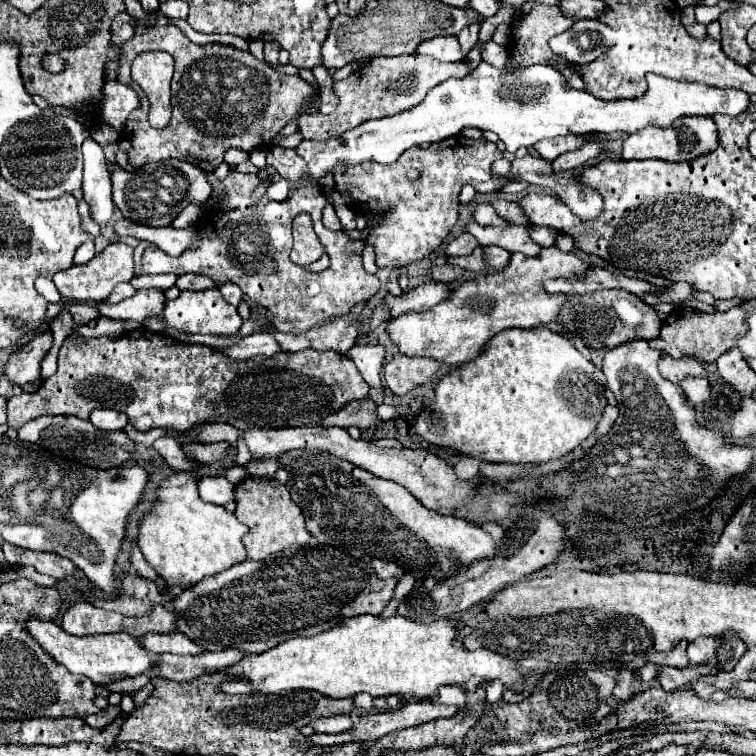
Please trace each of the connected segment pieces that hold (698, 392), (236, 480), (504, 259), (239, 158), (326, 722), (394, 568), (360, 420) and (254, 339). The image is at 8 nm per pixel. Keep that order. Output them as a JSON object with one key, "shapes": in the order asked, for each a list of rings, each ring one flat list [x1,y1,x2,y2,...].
{"shapes":[[[686,378,680,388,684,390,688,402,692,402,694,406,704,406,710,398,712,398,712,392,710,392,710,384,708,380,704,378]],[[235,465,225,471,224,477,233,485,238,485,248,477,248,472,244,466]],[[486,246,484,248,484,260,490,268,496,268,496,270,502,270,504,266,508,266,508,260,510,260,510,252,500,248,500,246]],[[230,148,230,150,224,154,224,162,226,162,230,168,234,168,234,166,238,166,238,164,242,164,242,162,248,162,248,160,250,160,248,152,238,150,238,148]],[[330,716,330,718,318,718,312,722,316,732,326,732,326,734,340,734,346,730,352,730,354,720,350,716]],[[372,560,372,568,376,570,378,578,396,578,400,580,404,576,404,570,398,566,398,564,392,564,392,562,386,562,386,560]],[[354,400,350,404,346,404,340,412,328,414,322,420,322,426,358,426,360,430,366,430,370,426,376,426,380,420,376,416,376,402,372,400]],[[256,332,256,334,250,334,248,338,244,338,242,342,230,346,228,348,222,348,220,352,224,352,226,356,230,358,252,358,252,356,272,356,276,352,280,352,280,346,276,344,276,340,266,334,266,332]]]}

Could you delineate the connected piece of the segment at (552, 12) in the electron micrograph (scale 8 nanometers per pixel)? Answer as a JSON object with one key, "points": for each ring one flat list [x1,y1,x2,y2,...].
{"points":[[536,4,528,14,524,14,524,16,518,18,518,20,514,20,514,22,512,22,512,40,510,40,510,60,512,60,510,64,512,64,512,68,532,66,532,64,552,64,552,62,556,62,556,64,568,66,574,74,580,74,582,64,574,64,574,62,570,64,570,62,566,62,564,58,558,58,558,56,550,50,550,46,548,46,548,40,550,40,552,36,568,30,574,22,576,22,574,18,566,18,566,16,562,14,562,10,560,10,558,4,554,4,554,6]]}

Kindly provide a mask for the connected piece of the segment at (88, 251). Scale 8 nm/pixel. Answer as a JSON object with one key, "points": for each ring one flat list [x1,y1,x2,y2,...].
{"points":[[88,238,88,240,76,250,74,264,82,266,82,264,88,264,92,258,94,258,94,242,92,242,92,238]]}

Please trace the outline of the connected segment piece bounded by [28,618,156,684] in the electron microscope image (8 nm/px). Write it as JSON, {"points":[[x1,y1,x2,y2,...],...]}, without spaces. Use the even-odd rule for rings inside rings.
{"points":[[28,620,30,634,40,642,40,646,60,664,64,664,72,674,88,676,94,684,108,684,122,678,138,676,150,666,154,666,154,654,150,654,146,648,142,648,140,640,124,634,124,632,112,632,112,634,90,634,90,636,70,636,66,634,58,624,54,622,42,622,42,620]]}

